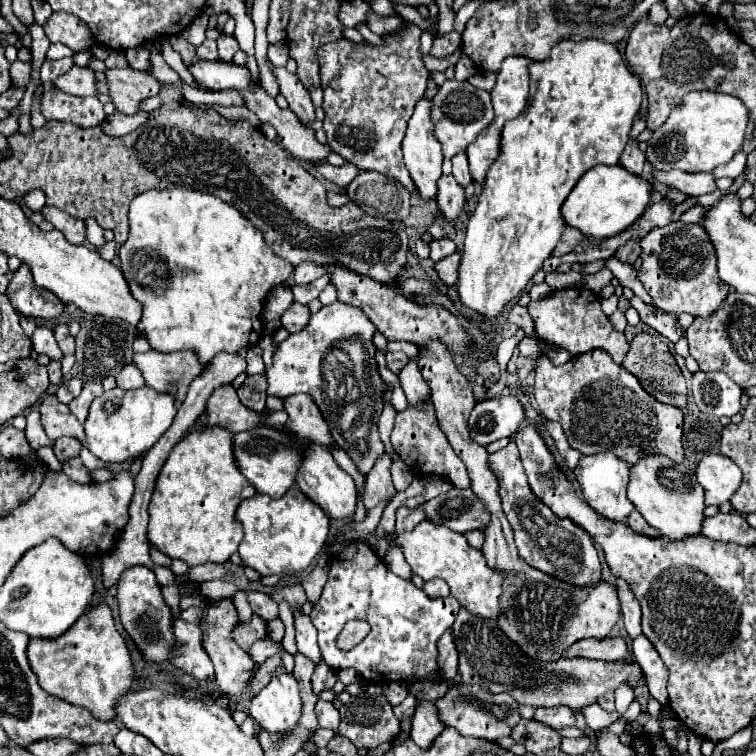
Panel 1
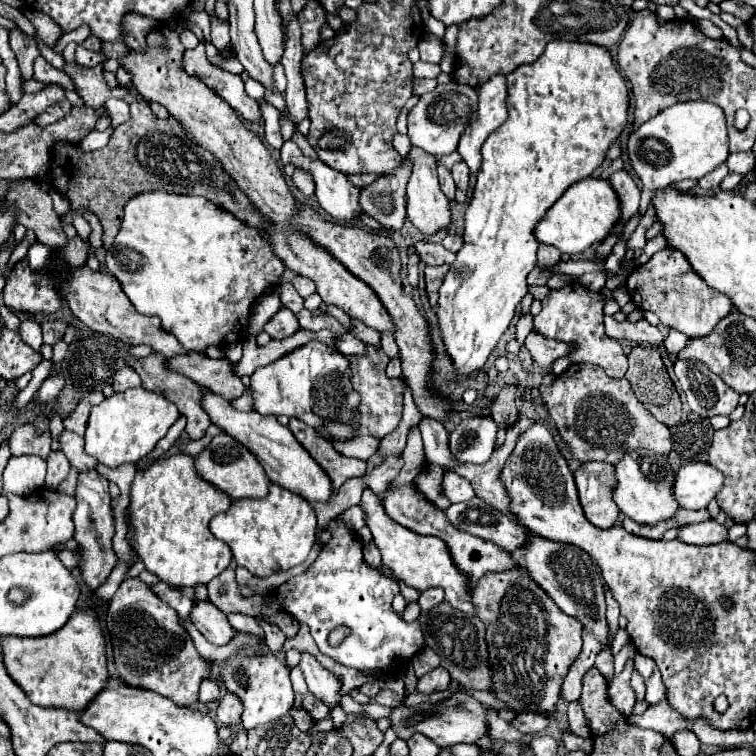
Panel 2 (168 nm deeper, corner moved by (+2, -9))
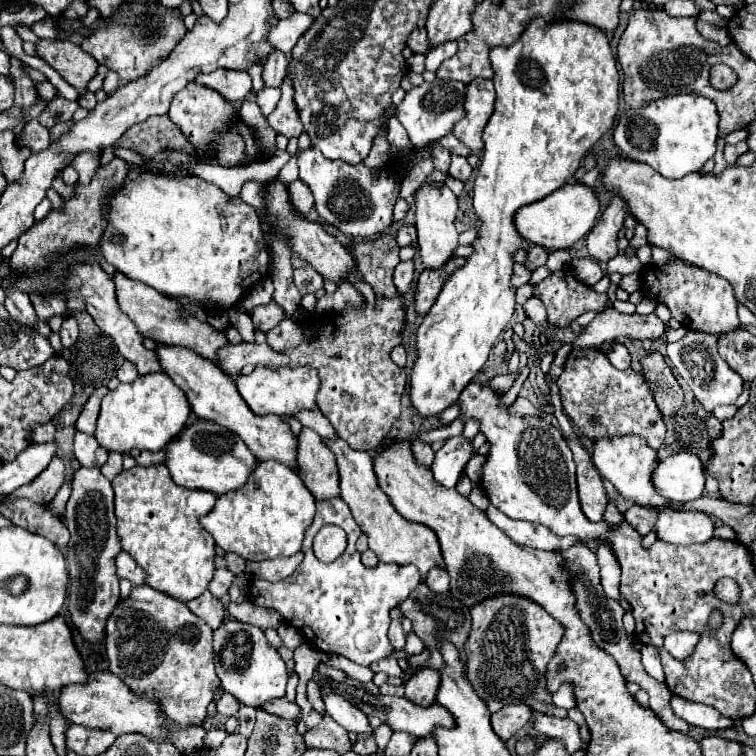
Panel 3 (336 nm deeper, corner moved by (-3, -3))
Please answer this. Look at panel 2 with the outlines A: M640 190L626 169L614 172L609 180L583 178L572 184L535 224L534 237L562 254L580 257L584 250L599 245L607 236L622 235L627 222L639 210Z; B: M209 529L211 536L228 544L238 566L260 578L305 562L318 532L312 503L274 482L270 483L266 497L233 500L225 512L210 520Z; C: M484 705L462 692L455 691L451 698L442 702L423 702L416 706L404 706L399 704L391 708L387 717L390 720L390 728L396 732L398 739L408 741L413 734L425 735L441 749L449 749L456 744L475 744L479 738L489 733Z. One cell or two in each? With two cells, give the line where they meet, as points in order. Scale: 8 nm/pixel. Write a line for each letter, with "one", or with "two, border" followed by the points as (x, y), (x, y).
A: two, border (608, 180), (609, 186), (617, 197), (619, 207), (617, 220), (609, 230), (610, 234)
B: one
C: one

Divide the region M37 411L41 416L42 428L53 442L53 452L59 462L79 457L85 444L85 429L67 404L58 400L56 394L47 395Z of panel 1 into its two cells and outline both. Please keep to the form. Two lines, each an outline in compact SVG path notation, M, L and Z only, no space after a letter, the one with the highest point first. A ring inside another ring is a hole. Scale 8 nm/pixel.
M56 394L47 395L45 398L36 408L40 413L42 428L46 436L52 442L64 436L76 437L85 444L83 423L76 419L68 405L60 402Z
M71 436L60 437L53 442L53 452L58 458L59 462L65 461L65 459L71 459L71 457L79 457L80 450L82 450L84 444L79 439Z

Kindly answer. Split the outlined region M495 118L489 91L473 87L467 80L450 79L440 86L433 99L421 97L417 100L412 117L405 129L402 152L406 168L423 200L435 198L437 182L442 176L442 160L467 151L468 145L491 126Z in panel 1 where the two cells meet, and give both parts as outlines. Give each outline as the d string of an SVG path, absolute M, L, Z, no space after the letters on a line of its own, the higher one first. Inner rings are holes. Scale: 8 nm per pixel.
M454 78L445 81L434 95L431 113L436 137L442 143L444 158L451 160L454 155L467 151L468 145L475 142L476 137L491 126L495 118L489 91L473 87L467 80L456 81Z
M422 96L420 100L417 100L413 115L408 121L407 129L405 129L405 137L401 146L406 168L416 184L419 197L423 200L435 198L437 195L437 182L442 176L442 160L444 159L442 143L436 137L432 122L432 106L433 99L428 97Z

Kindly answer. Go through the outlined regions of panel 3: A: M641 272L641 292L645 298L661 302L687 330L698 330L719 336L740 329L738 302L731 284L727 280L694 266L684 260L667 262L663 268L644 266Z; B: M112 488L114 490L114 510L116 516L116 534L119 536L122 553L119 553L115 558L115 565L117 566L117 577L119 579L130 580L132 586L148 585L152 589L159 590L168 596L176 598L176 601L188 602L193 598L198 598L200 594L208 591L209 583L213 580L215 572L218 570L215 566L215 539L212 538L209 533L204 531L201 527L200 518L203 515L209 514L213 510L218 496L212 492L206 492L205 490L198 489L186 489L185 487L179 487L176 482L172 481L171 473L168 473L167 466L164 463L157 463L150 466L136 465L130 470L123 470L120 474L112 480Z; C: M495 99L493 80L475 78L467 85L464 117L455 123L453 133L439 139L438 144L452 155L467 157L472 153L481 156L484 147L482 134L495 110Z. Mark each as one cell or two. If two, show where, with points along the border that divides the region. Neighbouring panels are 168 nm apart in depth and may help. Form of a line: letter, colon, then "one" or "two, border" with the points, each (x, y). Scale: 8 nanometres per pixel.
A: one
B: two, border (122, 551), (126, 551), (146, 574), (146, 584)
C: two, border (452, 134), (462, 143), (472, 152)

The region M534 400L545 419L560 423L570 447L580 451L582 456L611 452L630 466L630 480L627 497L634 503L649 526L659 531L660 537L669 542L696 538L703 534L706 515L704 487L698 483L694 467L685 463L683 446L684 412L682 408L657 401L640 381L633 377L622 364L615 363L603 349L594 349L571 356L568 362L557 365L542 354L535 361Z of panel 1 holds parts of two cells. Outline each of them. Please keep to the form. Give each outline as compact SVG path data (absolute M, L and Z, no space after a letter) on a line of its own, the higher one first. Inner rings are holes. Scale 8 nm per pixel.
M603 349L587 351L571 356L568 362L560 366L553 363L546 354L542 354L536 359L533 371L535 373L533 395L537 406L541 409L541 415L545 419L560 423L568 444L580 451L582 456L611 452L629 466L640 462L640 459L647 455L664 455L673 463L685 463L685 449L682 442L683 409L657 401L622 364L615 363L608 352Z
M647 455L640 462L630 466L630 480L627 497L634 503L649 526L659 531L660 537L669 542L696 538L703 534L706 515L704 487L698 483L694 467L686 463L676 464L664 455Z

